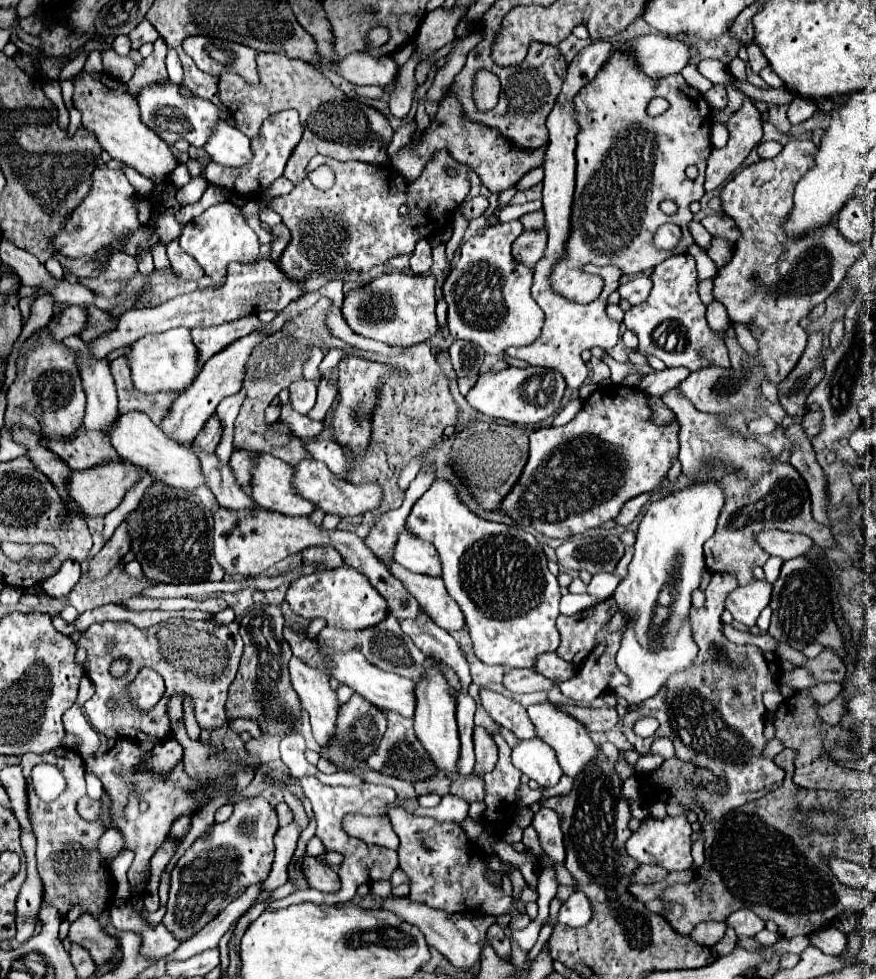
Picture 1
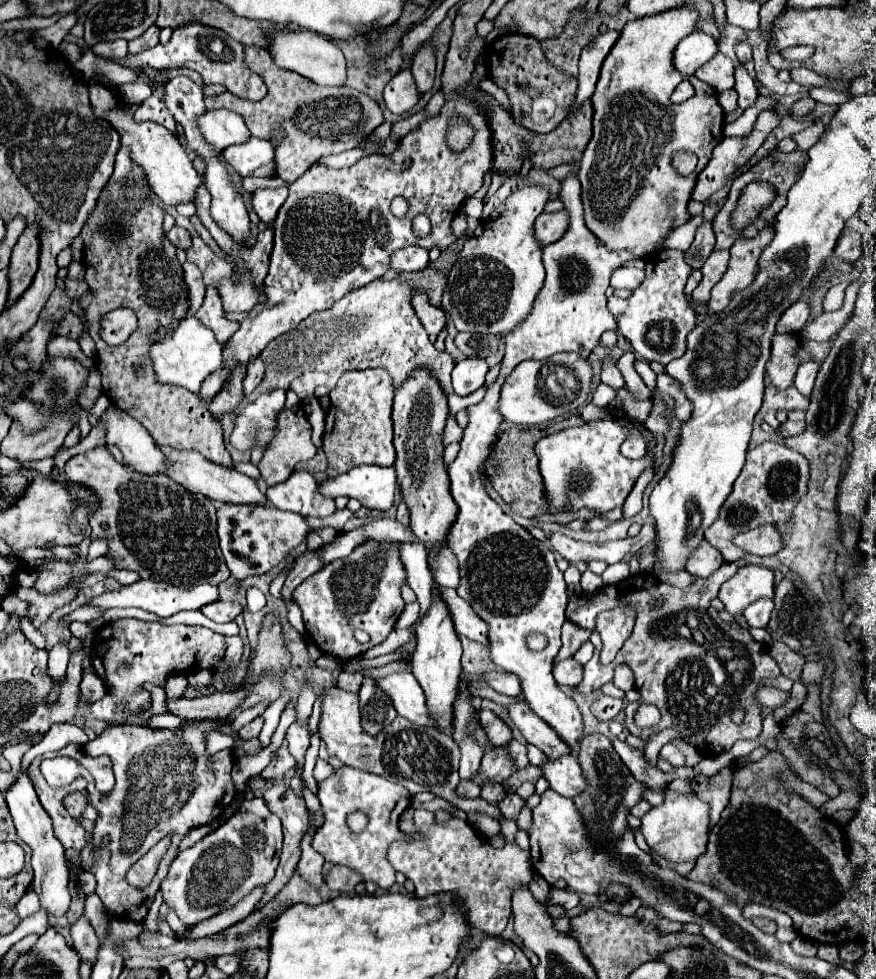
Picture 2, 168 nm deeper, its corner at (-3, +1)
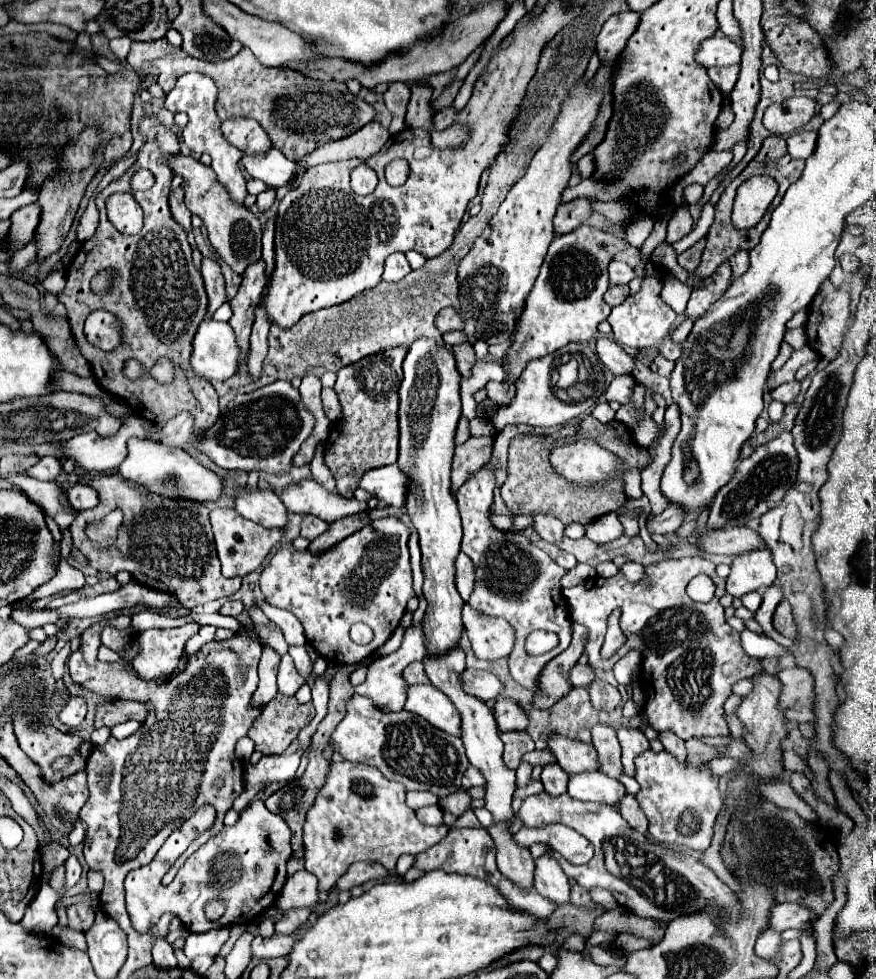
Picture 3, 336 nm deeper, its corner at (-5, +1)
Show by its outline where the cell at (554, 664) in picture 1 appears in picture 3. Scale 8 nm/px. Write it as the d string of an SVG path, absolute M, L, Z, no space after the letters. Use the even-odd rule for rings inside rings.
M575 665L569 673L569 681L573 687L587 687L595 679L595 671L589 665Z

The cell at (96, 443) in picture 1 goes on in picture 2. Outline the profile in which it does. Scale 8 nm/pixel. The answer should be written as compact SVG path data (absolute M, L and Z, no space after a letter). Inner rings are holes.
M107 445L71 457L65 473L69 481L83 483L97 493L101 507L91 517L91 539L109 537L107 557L121 557L121 569L137 571L143 579L167 581L179 587L203 581L219 585L229 577L219 549L215 507L205 495L187 491L167 475L147 477L127 469L115 461Z

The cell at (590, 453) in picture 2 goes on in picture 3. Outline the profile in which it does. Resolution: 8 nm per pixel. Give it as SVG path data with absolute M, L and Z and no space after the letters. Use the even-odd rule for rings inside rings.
M577 439L569 445L555 447L551 453L551 465L569 481L593 485L603 483L607 475L613 475L619 459L591 439Z

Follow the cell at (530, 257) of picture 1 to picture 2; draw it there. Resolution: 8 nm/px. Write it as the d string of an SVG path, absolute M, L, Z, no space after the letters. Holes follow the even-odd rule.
M565 211L541 213L541 217L535 221L535 229L533 229L535 239L539 241L539 245L547 247L547 243L557 241L565 233L567 223L569 223L569 217Z

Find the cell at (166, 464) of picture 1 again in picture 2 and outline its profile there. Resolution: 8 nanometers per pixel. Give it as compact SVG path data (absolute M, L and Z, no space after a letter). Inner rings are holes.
M159 445L161 453L167 457L167 461L171 461L171 465L167 465L167 477L171 477L175 483L183 485L185 489L191 489L193 493L203 493L205 497L209 499L215 499L215 501L223 501L223 503L245 503L245 505L251 505L251 503L259 503L259 505L265 505L267 499L265 495L257 489L255 485L255 479L235 471L233 467L221 467L221 465L213 465L211 461L207 461L201 453L195 453L195 451L187 451L187 449L171 449L171 447L163 447Z

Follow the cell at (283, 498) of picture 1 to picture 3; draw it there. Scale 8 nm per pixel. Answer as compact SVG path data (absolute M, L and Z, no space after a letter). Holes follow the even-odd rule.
M305 479L297 485L289 485L283 491L281 501L285 503L289 513L315 515L327 523L339 521L343 517L349 517L353 513L361 513L367 509L365 501L345 499L337 493L329 493L323 485L319 485L313 479Z

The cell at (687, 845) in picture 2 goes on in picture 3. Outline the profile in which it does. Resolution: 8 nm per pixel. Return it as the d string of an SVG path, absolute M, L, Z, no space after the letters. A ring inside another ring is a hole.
M643 751L641 755L635 757L635 781L639 783L639 791L635 793L635 799L649 819L649 835L657 843L667 843L667 845L685 845L685 849L693 851L705 851L711 845L713 839L713 825L717 821L717 815L723 809L723 797L719 793L719 777L713 777L709 771L707 763L701 765L691 765L689 761L679 763L671 753L659 751L653 753Z

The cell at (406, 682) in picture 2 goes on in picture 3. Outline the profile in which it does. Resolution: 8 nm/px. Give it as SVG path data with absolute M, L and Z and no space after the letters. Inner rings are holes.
M411 685L407 689L405 709L427 719L437 729L461 737L461 717L455 705L433 685Z

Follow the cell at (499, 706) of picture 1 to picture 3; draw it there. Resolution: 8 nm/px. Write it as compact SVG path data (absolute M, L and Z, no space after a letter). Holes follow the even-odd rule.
M551 733L549 737L549 749L557 757L557 763L569 773L587 773L587 771L599 771L599 761L593 745L573 741L569 737L563 737L559 733Z

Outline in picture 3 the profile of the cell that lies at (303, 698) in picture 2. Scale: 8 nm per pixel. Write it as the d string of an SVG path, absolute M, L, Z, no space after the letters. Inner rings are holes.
M289 647L289 655L293 657L297 669L301 671L301 675L305 675L307 679L311 679L311 667L313 663L309 661L309 655L305 651L305 647Z

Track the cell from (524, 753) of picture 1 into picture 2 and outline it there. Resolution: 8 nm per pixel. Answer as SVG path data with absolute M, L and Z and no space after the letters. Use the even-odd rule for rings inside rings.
M573 753L563 755L559 759L547 759L541 765L541 771L543 771L543 777L549 781L549 787L563 797L575 797L585 787L581 767Z

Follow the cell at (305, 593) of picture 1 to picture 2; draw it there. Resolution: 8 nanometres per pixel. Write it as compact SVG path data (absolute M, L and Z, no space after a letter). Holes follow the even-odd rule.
M367 541L349 557L333 561L331 565L325 565L323 569L307 577L293 591L293 601L303 611L305 629L319 645L319 649L341 659L351 659L387 639L405 607L399 591L403 583L405 571L399 561L397 545ZM355 629L365 631L369 635L369 641L357 643L357 639L353 637Z

